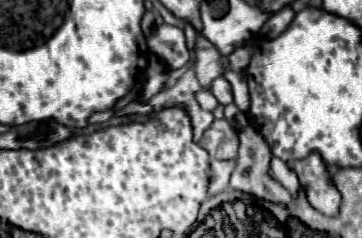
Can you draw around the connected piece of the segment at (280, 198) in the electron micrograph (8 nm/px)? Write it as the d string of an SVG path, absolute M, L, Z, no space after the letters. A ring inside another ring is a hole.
M248 125L238 133L238 139L240 147L238 147L236 169L232 171L230 177L230 187L260 199L290 205L292 203L290 191L284 189L280 181L268 173L272 153L262 135L252 125Z

